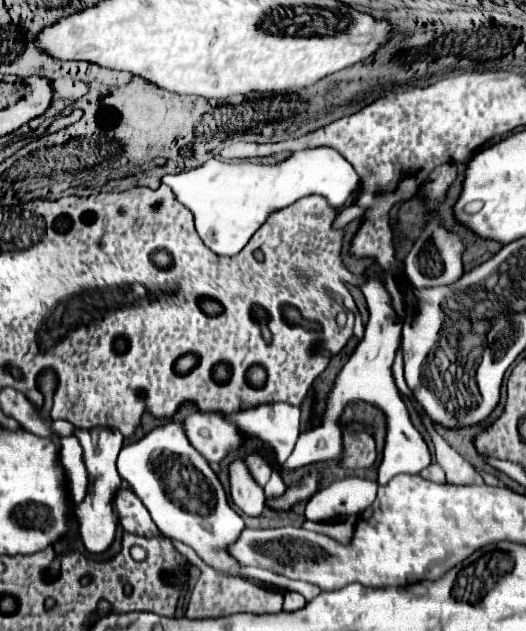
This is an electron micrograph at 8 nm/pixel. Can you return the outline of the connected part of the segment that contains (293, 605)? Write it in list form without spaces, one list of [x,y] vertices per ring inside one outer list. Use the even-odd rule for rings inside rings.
[[[285,593],[285,603],[283,603],[283,611],[291,613],[291,611],[299,611],[301,607],[305,607],[307,601],[303,595],[299,593]]]

